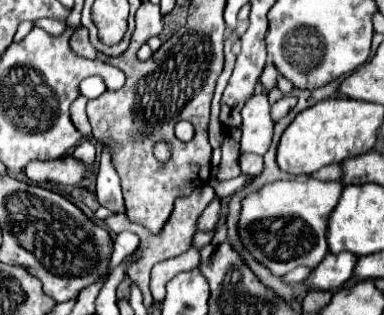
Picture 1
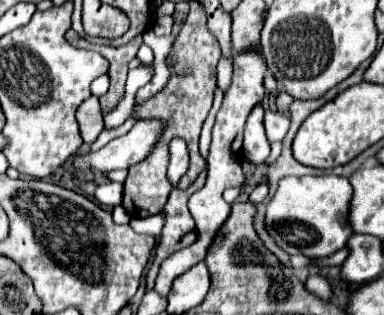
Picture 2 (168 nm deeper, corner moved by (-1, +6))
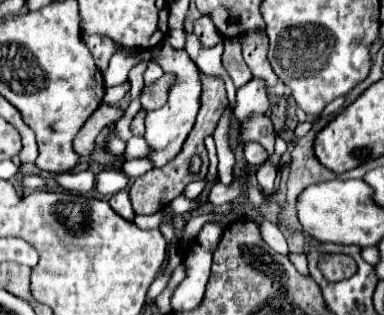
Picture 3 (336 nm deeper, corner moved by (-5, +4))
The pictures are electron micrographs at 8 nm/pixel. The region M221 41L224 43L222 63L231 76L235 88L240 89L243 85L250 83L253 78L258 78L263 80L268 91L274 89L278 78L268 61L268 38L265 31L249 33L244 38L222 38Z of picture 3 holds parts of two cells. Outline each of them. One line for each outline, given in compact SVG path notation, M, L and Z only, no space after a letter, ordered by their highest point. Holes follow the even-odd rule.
M266 32L249 33L244 38L240 38L240 42L242 57L251 70L251 74L254 75L254 78L262 79L268 91L273 90L278 78L268 61Z
M240 38L221 40L224 43L224 53L222 56L222 63L231 76L235 88L240 89L243 85L247 85L254 78L251 70L245 63L242 57L242 45Z

